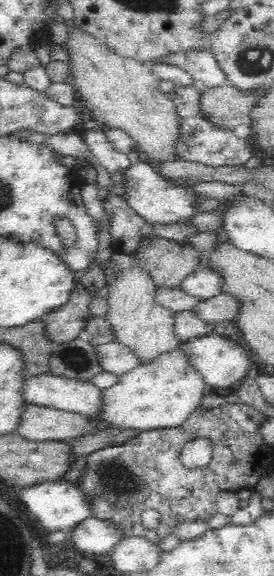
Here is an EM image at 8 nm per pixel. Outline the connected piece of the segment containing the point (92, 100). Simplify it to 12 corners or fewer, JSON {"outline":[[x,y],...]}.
{"outline":[[74,25],[64,45],[80,103],[141,156],[177,157],[176,104],[151,64]]}

